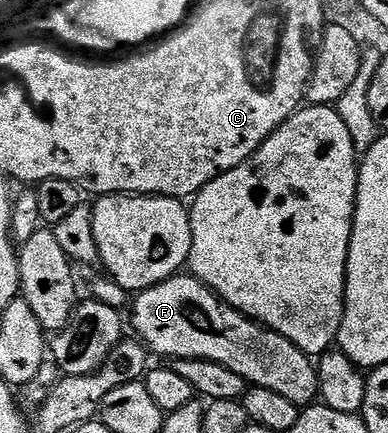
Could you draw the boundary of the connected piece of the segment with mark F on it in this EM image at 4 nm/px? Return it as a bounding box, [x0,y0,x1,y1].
[133,273,319,409]

